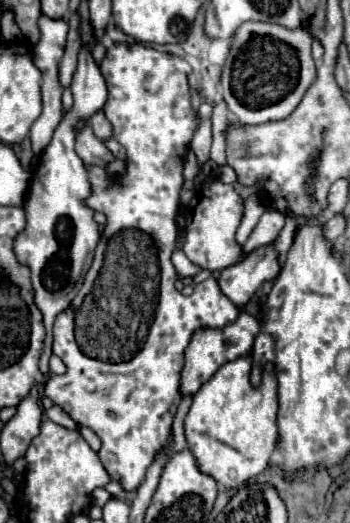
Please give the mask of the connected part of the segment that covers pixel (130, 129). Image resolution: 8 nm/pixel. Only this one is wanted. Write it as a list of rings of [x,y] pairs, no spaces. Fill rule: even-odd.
[[[114,43],[112,47],[106,49],[106,55],[104,55],[104,59],[100,63],[100,69],[102,69],[102,75],[104,75],[104,79],[108,83],[108,93],[110,93],[108,101],[104,105],[104,113],[106,113],[106,119],[112,123],[112,137],[126,149],[126,171],[122,175],[118,175],[118,179],[116,179],[116,177],[110,177],[103,167],[86,166],[88,179],[90,179],[90,185],[92,185],[92,193],[84,199],[84,205],[88,205],[94,211],[102,211],[106,215],[106,219],[108,219],[106,229],[102,233],[102,241],[106,243],[106,251],[104,251],[104,261],[102,261],[100,273],[96,277],[96,283],[94,283],[92,291],[86,295],[84,303],[80,305],[80,313],[76,313],[74,307],[68,307],[64,313],[60,313],[56,317],[56,323],[54,323],[54,355],[58,355],[64,361],[68,371],[64,375],[52,375],[46,381],[46,389],[44,391],[76,423],[80,423],[84,427],[90,427],[100,437],[100,441],[102,441],[100,461],[106,467],[106,471],[112,477],[112,481],[120,483],[124,491],[136,491],[144,483],[146,471],[152,465],[152,461],[156,459],[156,453],[162,451],[168,445],[168,441],[170,441],[170,427],[172,427],[174,411],[178,409],[178,403],[180,403],[178,385],[180,385],[180,371],[184,367],[184,349],[188,347],[188,341],[192,339],[192,333],[196,333],[196,329],[222,329],[224,325],[230,325],[232,321],[236,321],[236,317],[242,311],[258,315],[260,307],[254,301],[248,301],[248,305],[244,305],[242,309],[232,305],[232,301],[228,301],[228,297],[224,297],[224,293],[220,293],[220,287],[218,287],[214,277],[198,283],[194,287],[194,293],[188,295],[188,297],[182,295],[174,286],[177,280],[177,272],[174,265],[172,265],[172,261],[170,261],[170,257],[172,257],[172,251],[175,249],[178,232],[176,216],[179,211],[180,187],[182,187],[182,165],[184,165],[184,155],[188,151],[192,135],[200,127],[200,115],[192,109],[192,103],[190,103],[190,89],[188,89],[190,67],[188,67],[188,63],[184,59],[176,57],[176,55],[156,51],[156,49],[146,47],[142,43]]]

